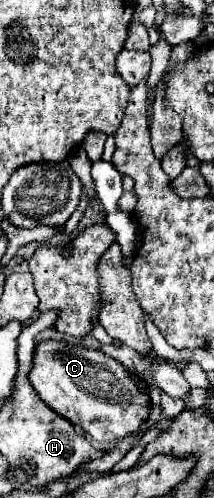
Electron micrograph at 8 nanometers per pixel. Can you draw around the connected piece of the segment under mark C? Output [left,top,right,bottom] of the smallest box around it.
[29,341,151,443]

